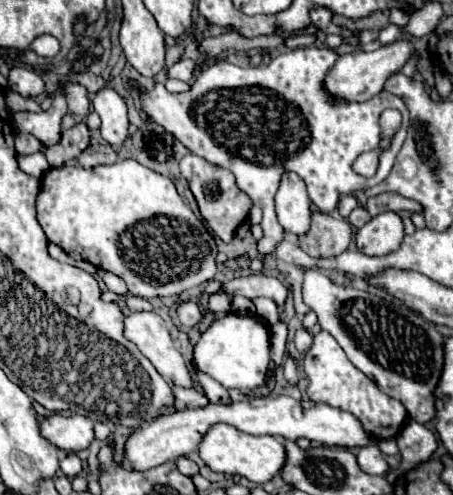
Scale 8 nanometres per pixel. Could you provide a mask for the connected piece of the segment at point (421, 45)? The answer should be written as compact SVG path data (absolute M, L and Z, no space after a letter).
M432 31L428 37L422 37L422 39L416 39L416 41L404 41L404 39L400 39L400 41L392 43L392 45L384 45L384 47L372 51L372 53L354 51L354 53L342 55L342 57L336 59L336 63L326 73L326 77L324 77L324 89L334 99L356 101L356 103L368 101L368 99L372 99L374 95L378 95L382 91L388 75L392 75L392 73L396 73L396 71L402 69L402 65L410 57L410 51L418 49L422 53L422 57L428 57L428 51L432 53L434 45L436 45L436 33Z

